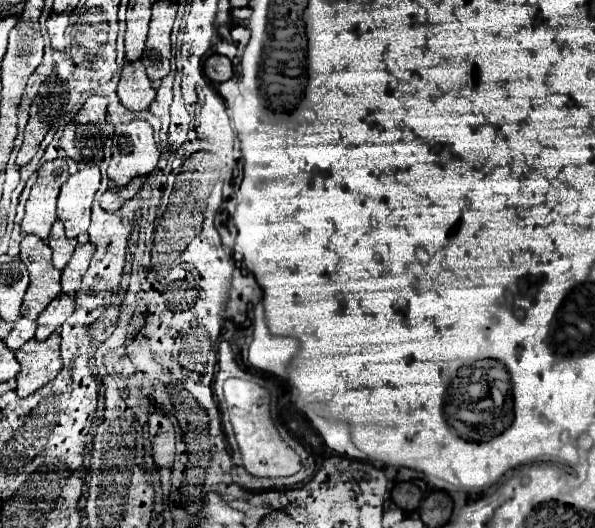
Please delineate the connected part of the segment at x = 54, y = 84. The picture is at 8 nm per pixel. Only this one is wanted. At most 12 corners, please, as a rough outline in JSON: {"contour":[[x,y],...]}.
{"contour":[[48,76],[30,106],[16,164],[28,164],[52,124],[70,112],[68,86]]}

